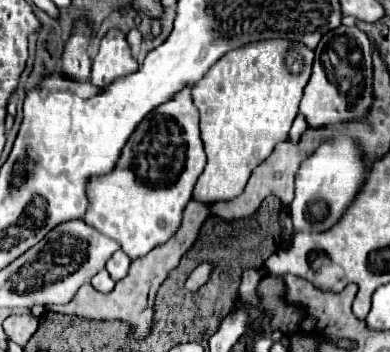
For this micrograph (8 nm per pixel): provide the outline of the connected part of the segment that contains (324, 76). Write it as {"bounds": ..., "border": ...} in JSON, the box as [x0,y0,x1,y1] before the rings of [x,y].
{"bounds":[301,25,373,127],"border":[[[341,25],[339,29],[325,33],[315,49],[313,73],[301,99],[301,113],[307,117],[307,123],[311,127],[339,121],[345,123],[363,117],[367,115],[373,101],[371,79],[373,79],[371,41],[355,25],[353,27]]]}

